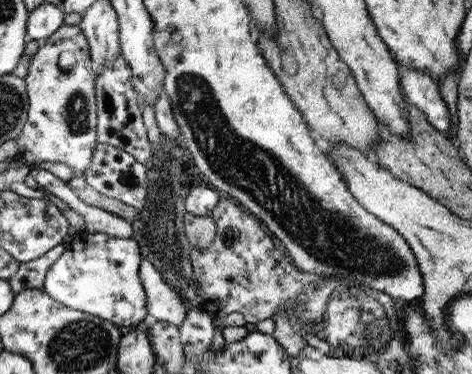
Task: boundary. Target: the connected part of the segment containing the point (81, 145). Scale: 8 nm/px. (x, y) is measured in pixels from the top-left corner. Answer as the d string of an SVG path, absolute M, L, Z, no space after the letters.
M61 25L55 33L48 36L46 40L37 41L39 44L37 52L32 54L30 57L31 67L27 77L24 78L27 84L27 96L29 96L29 108L27 113L27 119L25 119L25 125L21 129L21 134L16 138L17 144L19 146L19 157L21 160L26 160L27 162L63 162L71 167L76 174L85 174L85 171L89 170L89 165L91 165L91 159L93 159L93 149L97 145L97 110L96 110L96 90L95 90L95 80L97 71L93 66L93 62L90 58L90 41L82 31L80 25L69 26Z

